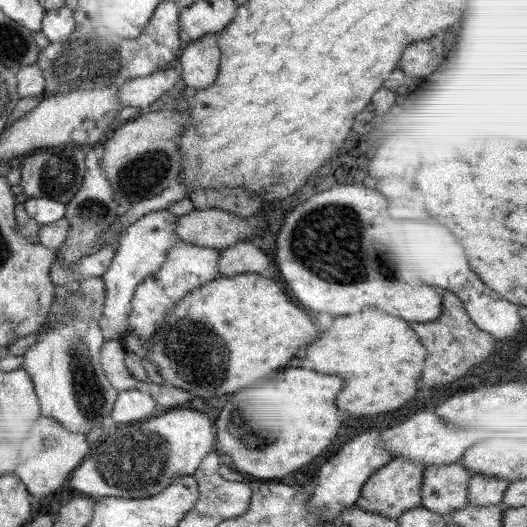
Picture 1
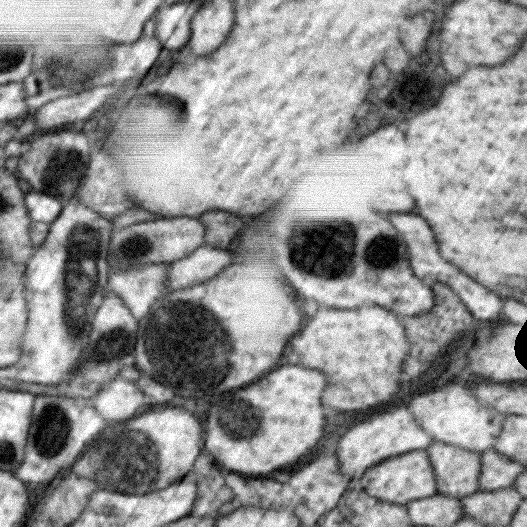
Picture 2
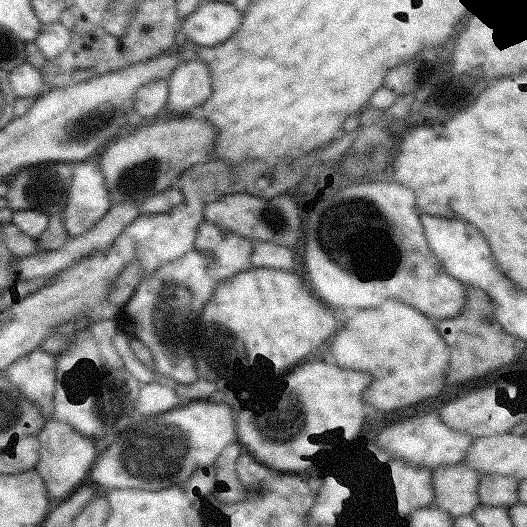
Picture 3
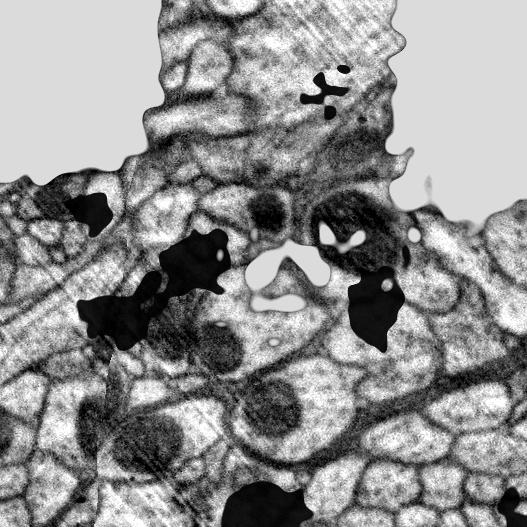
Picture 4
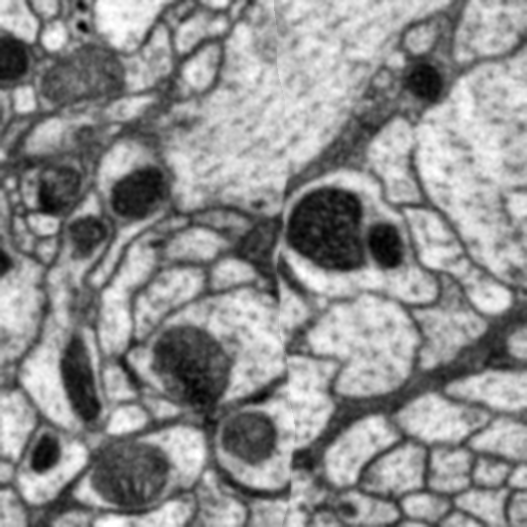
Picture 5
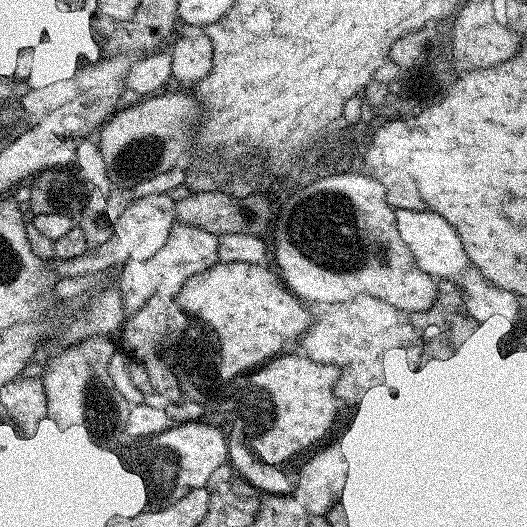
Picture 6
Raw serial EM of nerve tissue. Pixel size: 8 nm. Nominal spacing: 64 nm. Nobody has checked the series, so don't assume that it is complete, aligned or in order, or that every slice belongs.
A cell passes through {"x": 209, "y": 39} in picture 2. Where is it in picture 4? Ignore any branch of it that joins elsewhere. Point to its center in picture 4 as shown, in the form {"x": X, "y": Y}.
{"x": 209, "y": 67}

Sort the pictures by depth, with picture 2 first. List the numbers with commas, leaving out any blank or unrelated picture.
2, 5, 1, 6, 3, 4

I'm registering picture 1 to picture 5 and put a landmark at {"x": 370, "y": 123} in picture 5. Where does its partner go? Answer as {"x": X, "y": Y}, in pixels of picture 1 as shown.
{"x": 369, "y": 137}

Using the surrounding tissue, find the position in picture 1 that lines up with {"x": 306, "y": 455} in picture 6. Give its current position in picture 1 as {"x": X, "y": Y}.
{"x": 315, "y": 468}

